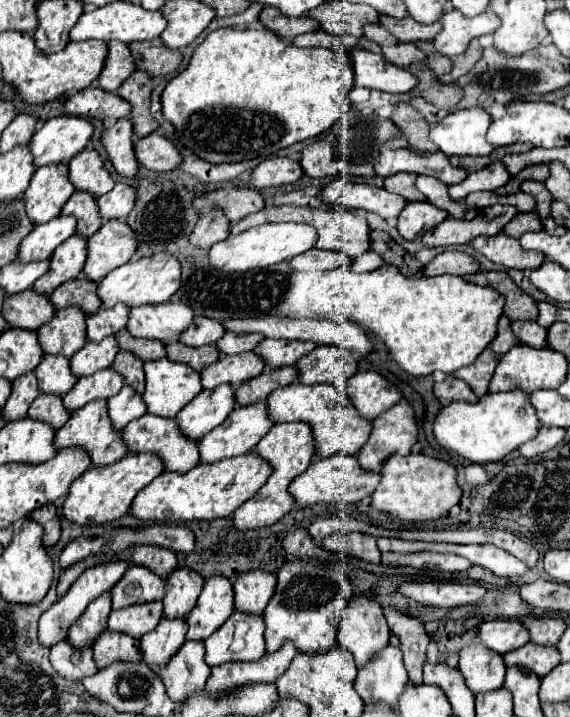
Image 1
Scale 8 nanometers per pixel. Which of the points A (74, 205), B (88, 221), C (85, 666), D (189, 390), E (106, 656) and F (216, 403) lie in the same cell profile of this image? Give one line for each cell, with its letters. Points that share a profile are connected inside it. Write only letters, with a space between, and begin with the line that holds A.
A B
C
D
E
F

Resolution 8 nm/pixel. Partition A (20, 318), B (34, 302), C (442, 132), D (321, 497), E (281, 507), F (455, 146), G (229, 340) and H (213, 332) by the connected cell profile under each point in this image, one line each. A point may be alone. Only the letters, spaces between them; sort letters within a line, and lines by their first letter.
A B
C F
D
E
G
H

